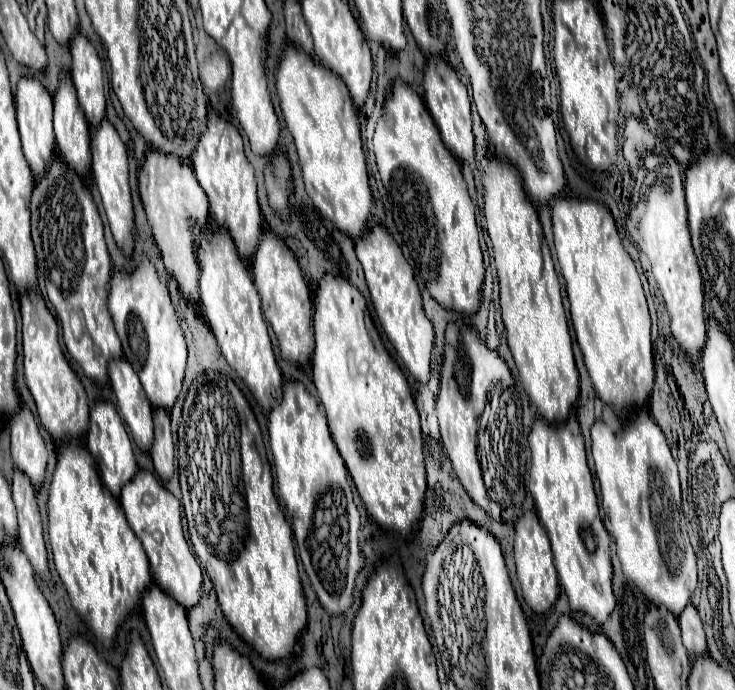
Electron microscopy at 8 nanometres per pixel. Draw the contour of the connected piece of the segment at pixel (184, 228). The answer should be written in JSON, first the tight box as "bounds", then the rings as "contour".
{"bounds":[138,150,208,304],"contour":[[[148,150],[146,162],[138,174],[138,186],[148,222],[154,232],[154,240],[162,250],[162,260],[168,272],[178,280],[180,290],[188,302],[198,304],[198,264],[194,256],[192,222],[196,222],[196,226],[208,224],[208,198],[198,184],[192,166],[182,164],[182,160],[172,154]]]}

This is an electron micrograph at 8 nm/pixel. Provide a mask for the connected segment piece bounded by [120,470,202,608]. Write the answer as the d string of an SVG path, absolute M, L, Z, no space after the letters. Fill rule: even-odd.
M140 470L134 480L130 480L120 494L120 504L126 512L130 528L140 538L146 556L150 560L152 574L162 588L174 596L184 608L192 608L200 600L202 570L190 552L190 546L182 530L182 504L158 482L152 472Z

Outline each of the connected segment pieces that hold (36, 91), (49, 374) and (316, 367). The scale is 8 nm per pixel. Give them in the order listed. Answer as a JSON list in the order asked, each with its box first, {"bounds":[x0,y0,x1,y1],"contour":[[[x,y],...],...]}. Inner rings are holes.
[{"bounds":[16,78,56,176],"contour":[[[20,78],[18,82],[18,92],[16,92],[16,112],[18,112],[18,128],[20,128],[20,138],[22,138],[22,150],[24,156],[34,172],[34,176],[42,176],[46,172],[46,164],[52,160],[52,152],[56,150],[56,140],[54,140],[54,126],[52,126],[52,96],[44,88],[44,84],[36,78]]]},{"bounds":[20,290,88,440],"contour":[[[28,290],[20,296],[22,306],[22,348],[24,348],[24,374],[30,394],[34,396],[40,422],[50,432],[54,440],[58,438],[80,438],[86,434],[88,428],[88,398],[86,390],[70,368],[62,346],[58,342],[58,324],[56,318],[50,314],[42,296],[34,290]]]},{"bounds":[312,274,426,534],"contour":[[[332,274],[322,276],[314,300],[314,336],[316,336],[316,348],[312,356],[312,380],[320,394],[320,402],[326,410],[332,438],[346,462],[350,476],[354,478],[362,502],[366,510],[370,510],[368,514],[382,528],[408,534],[414,530],[416,522],[422,516],[422,500],[426,492],[420,416],[404,372],[384,348],[364,296],[348,278]],[[362,436],[368,438],[370,448],[368,456],[362,456],[358,448],[358,440]]]}]

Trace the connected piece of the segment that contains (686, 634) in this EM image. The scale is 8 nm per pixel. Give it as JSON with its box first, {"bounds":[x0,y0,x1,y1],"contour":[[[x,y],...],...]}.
{"bounds":[678,604,706,656],"contour":[[[688,604],[682,610],[682,614],[678,616],[678,622],[680,622],[680,628],[682,628],[682,640],[684,640],[688,654],[696,656],[696,654],[706,652],[706,636],[704,636],[702,620],[700,620],[696,606]]]}

